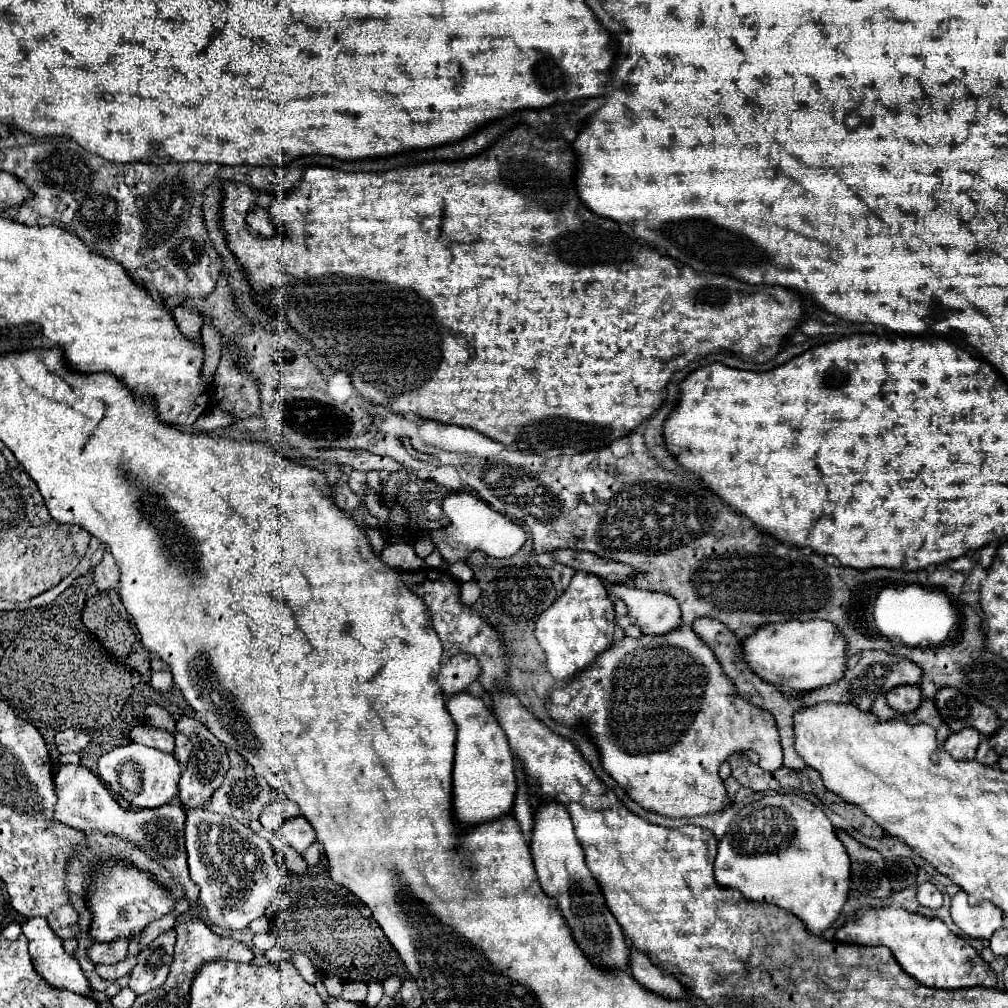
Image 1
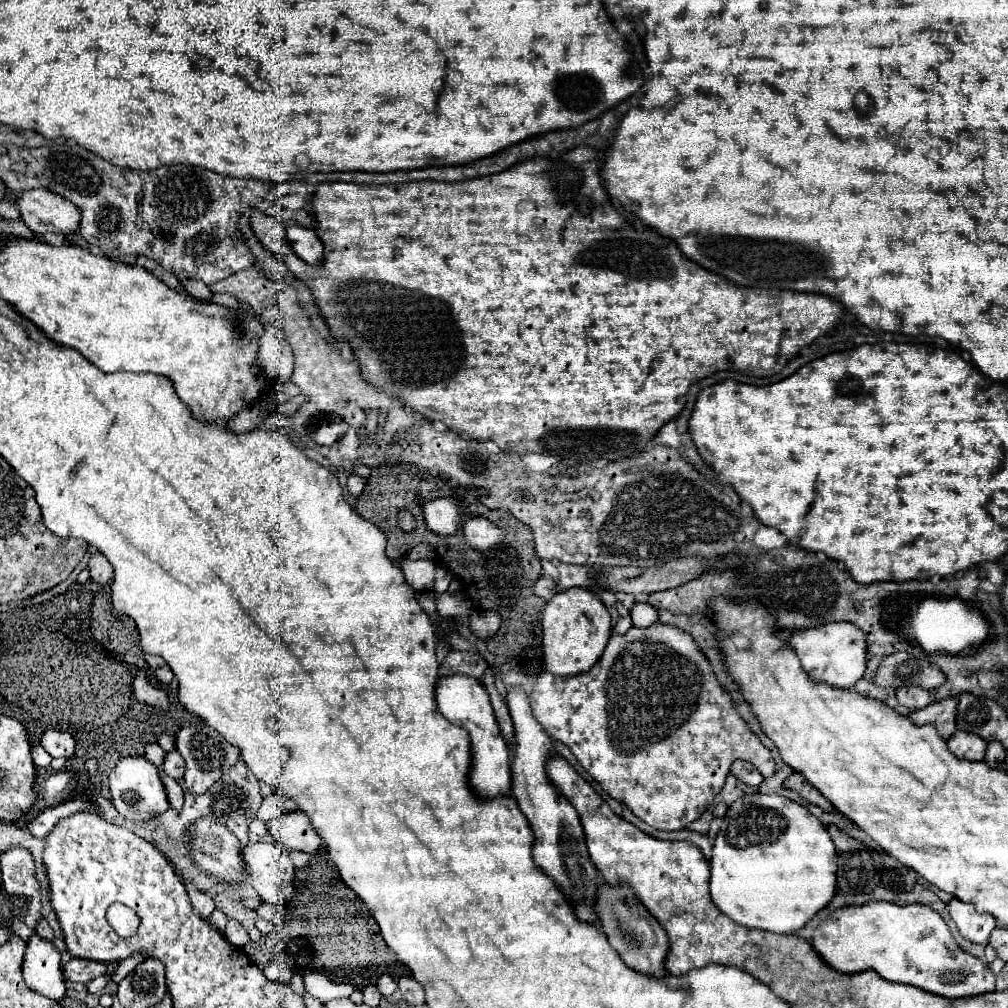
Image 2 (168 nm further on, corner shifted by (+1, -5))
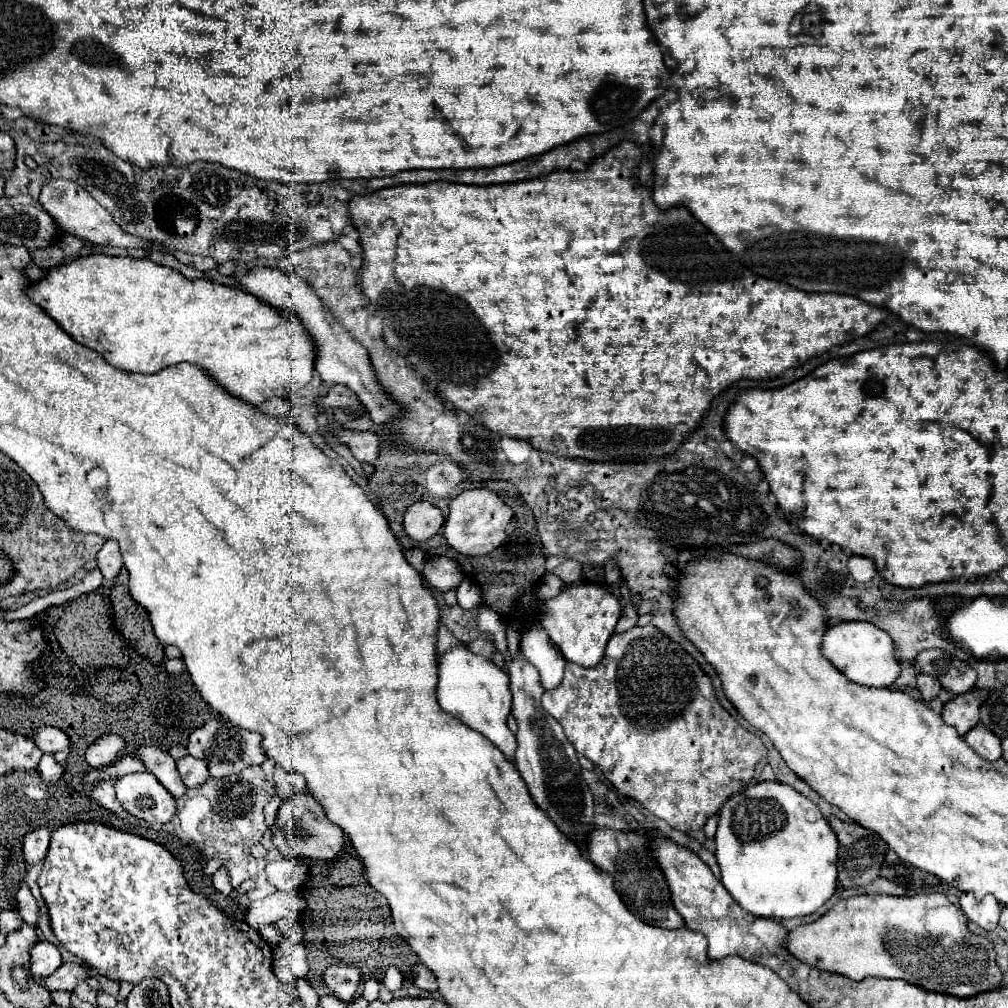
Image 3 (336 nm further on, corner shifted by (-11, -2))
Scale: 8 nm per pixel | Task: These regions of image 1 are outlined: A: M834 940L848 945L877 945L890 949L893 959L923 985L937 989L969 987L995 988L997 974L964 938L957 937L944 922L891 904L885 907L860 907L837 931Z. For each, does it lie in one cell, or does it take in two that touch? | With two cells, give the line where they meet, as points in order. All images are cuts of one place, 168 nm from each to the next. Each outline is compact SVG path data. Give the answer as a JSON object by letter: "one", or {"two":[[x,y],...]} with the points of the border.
{"A":"one"}

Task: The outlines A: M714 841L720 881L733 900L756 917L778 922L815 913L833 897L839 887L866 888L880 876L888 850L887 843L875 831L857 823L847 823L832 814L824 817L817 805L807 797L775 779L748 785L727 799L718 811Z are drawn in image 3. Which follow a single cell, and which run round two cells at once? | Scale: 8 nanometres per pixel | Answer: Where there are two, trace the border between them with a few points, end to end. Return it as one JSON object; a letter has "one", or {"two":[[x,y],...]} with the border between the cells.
{"A":{"two":[[826,818],[838,843],[835,865],[837,884],[839,886]]}}

